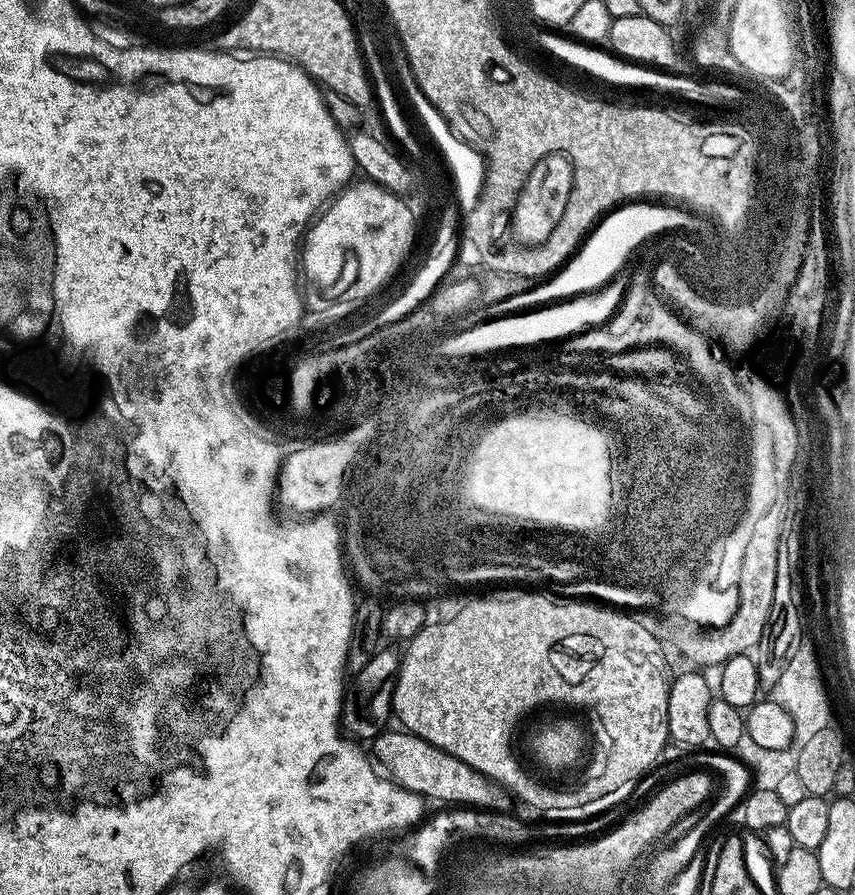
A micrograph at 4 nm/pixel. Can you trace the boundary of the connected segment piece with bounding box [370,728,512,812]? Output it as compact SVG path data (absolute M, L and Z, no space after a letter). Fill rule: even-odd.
M388 728L371 741L370 747L389 771L387 773L391 779L404 789L418 793L429 801L436 800L446 802L442 804L448 806L465 806L489 812L508 812L511 809L511 796L500 784L478 774L461 759L446 754L412 732Z

